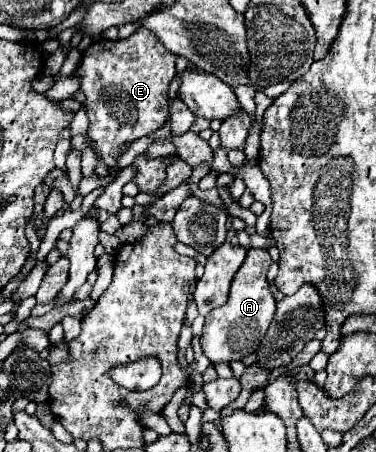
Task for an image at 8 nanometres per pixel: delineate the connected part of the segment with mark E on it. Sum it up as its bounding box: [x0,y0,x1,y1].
[77,27,177,169]

